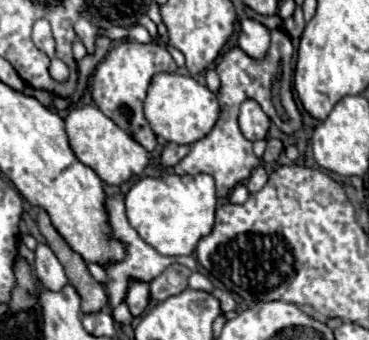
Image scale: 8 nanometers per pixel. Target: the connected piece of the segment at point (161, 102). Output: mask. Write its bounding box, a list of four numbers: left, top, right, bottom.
[144,74,218,146]

